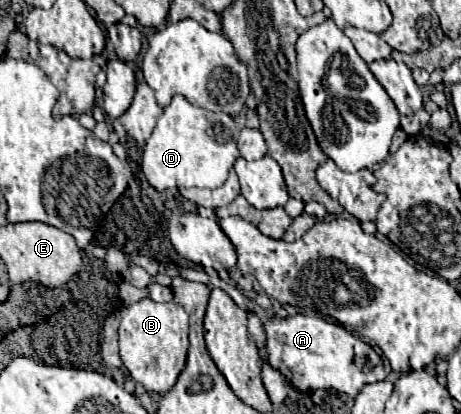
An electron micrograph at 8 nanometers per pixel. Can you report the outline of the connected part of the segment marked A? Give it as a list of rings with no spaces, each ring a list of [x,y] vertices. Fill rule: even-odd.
[[[297,313],[293,317],[271,317],[263,321],[265,329],[265,351],[267,361],[273,369],[281,371],[285,381],[301,393],[313,393],[317,389],[335,389],[349,397],[357,393],[367,383],[377,383],[385,379],[385,369],[381,357],[359,337],[351,335],[339,323],[329,323],[323,317],[309,317]]]

